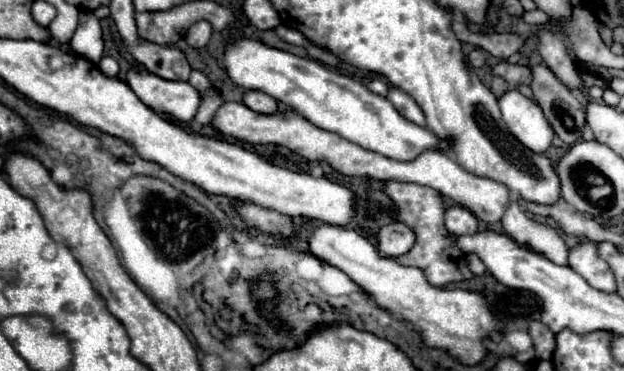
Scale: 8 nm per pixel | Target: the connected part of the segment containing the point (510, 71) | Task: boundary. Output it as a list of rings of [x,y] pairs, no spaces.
[[[501,61],[499,65],[495,65],[493,67],[493,75],[499,75],[499,77],[507,79],[513,87],[517,87],[519,83],[525,83],[525,85],[531,83],[531,71],[529,71],[529,67],[511,65],[507,61]]]

